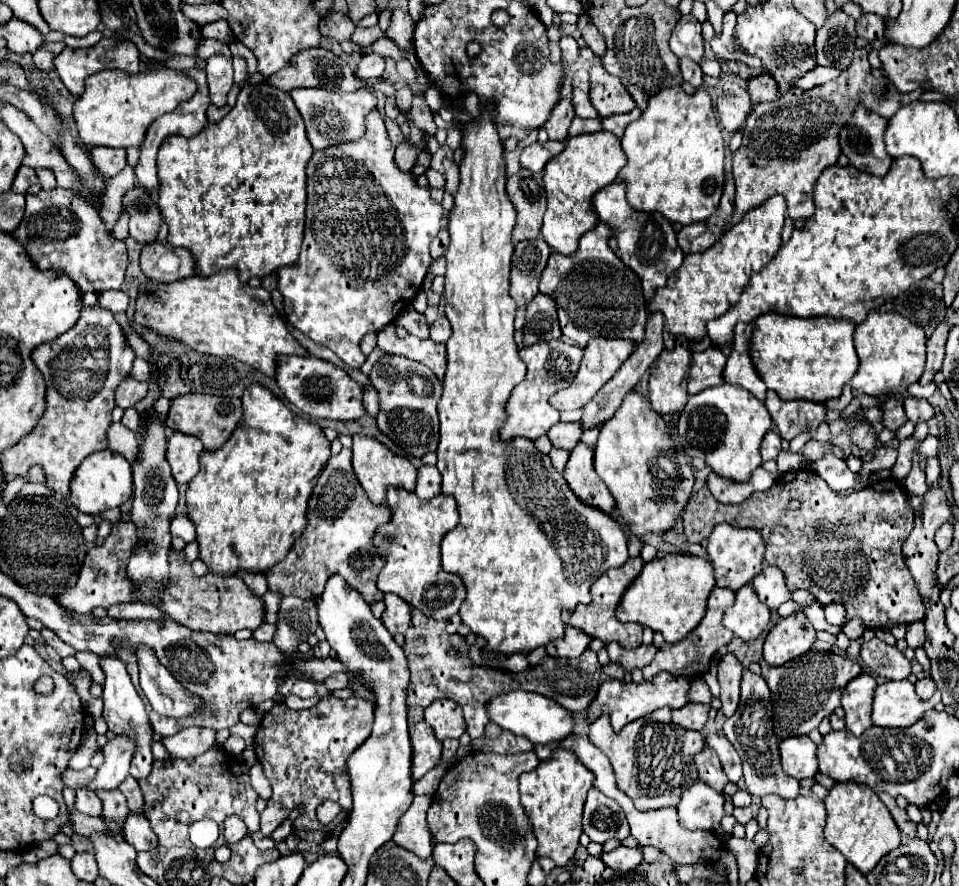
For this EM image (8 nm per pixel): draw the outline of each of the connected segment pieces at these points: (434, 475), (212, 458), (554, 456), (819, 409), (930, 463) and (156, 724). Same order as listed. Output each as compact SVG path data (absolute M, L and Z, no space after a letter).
M424 465L418 469L418 485L416 485L416 495L420 499L432 499L436 495L440 495L440 471L438 467L430 467L430 465Z
M252 385L242 395L244 415L230 439L216 451L200 455L200 473L188 483L186 507L196 525L196 539L200 543L200 559L222 575L236 573L238 567L262 573L274 567L292 549L296 537L306 527L308 499L320 471L330 459L330 441L316 423L292 413L272 391L264 385Z
M556 447L550 451L550 459L552 459L552 465L554 465L554 469L556 469L556 471L560 471L560 473L564 471L568 457L570 457L570 453L568 453L568 451L560 451L560 449L556 449Z
M768 391L766 393L766 399L764 399L764 405L768 409L768 413L772 415L772 421L776 423L778 431L780 431L780 437L790 441L794 439L796 435L804 433L806 429L808 431L816 431L818 425L822 421L826 421L826 407L824 405L818 405L818 403L812 403L812 401L784 401L780 399L774 391Z
M928 457L926 459L926 481L928 485L936 485L940 479L940 461L938 457Z
M152 707L148 709L148 715L150 715L150 719L152 719L152 727L154 727L154 731L156 731L158 735L166 737L166 735L174 735L176 731L180 731L176 719L166 719L166 717L158 715Z

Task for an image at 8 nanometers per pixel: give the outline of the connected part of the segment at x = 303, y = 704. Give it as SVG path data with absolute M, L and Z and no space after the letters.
M288 695L288 697L284 699L284 703L286 703L288 707L292 707L292 709L310 709L310 707L314 707L318 701L320 701L318 695L312 697L312 699L302 699L302 697L296 697L296 695Z

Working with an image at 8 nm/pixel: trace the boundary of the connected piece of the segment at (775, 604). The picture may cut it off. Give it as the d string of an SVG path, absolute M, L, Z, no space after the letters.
M766 565L760 575L752 581L752 587L758 595L758 599L770 609L776 611L784 601L790 601L790 591L784 583L784 575L780 569Z

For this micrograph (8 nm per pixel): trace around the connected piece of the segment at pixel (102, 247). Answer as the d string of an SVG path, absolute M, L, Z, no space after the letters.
M56 187L52 191L40 191L36 195L28 193L24 219L10 235L26 247L32 263L38 269L54 269L66 273L76 283L80 293L120 289L124 281L128 261L126 245L106 233L98 211L94 211L94 207L74 191Z

